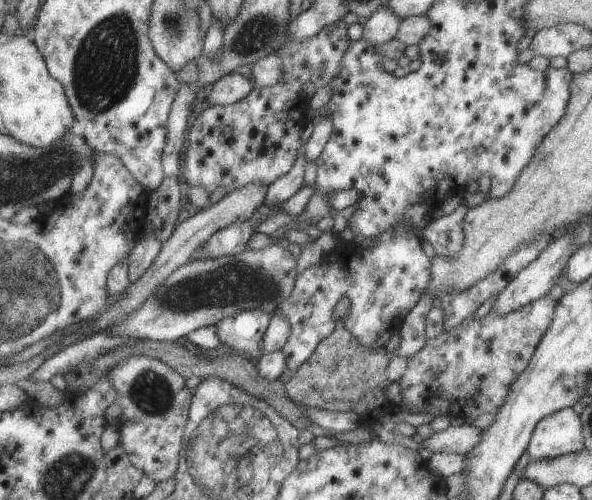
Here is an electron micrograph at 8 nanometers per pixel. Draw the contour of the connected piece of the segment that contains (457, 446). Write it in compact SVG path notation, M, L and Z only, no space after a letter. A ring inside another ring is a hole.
M466 422L460 426L455 426L451 423L444 430L434 431L429 438L422 440L422 443L432 453L458 453L465 455L479 442L482 431L478 427L466 424Z

